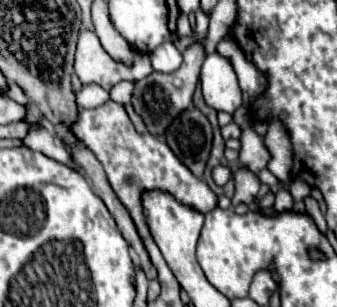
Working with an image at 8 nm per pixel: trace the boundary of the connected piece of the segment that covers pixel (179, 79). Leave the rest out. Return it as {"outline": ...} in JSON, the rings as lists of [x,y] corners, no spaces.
{"outline":[[[194,41],[194,43],[190,43],[186,47],[184,63],[180,65],[180,69],[176,69],[174,73],[168,73],[168,75],[152,71],[148,77],[138,81],[134,97],[132,97],[132,105],[134,105],[136,113],[142,115],[142,119],[146,121],[146,127],[148,127],[148,131],[152,135],[162,135],[168,129],[168,125],[172,123],[172,119],[192,103],[192,93],[196,89],[204,57],[206,57],[204,43],[202,41]]]}

